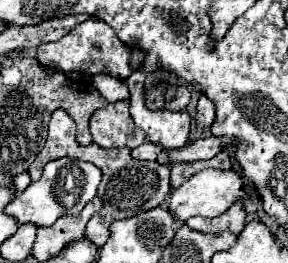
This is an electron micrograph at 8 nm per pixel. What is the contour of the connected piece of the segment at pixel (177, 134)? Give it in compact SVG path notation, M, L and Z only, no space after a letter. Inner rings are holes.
M133 72L126 78L130 88L130 116L134 124L146 134L146 138L154 144L162 144L166 150L182 148L188 140L192 118L186 110L170 112L170 110L148 110L144 100L146 73Z

